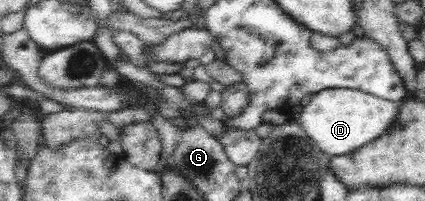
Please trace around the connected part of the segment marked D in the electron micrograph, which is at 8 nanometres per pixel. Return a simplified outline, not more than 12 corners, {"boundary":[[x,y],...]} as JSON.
{"boundary":[[312,94],[296,119],[329,156],[379,139],[404,100]]}

